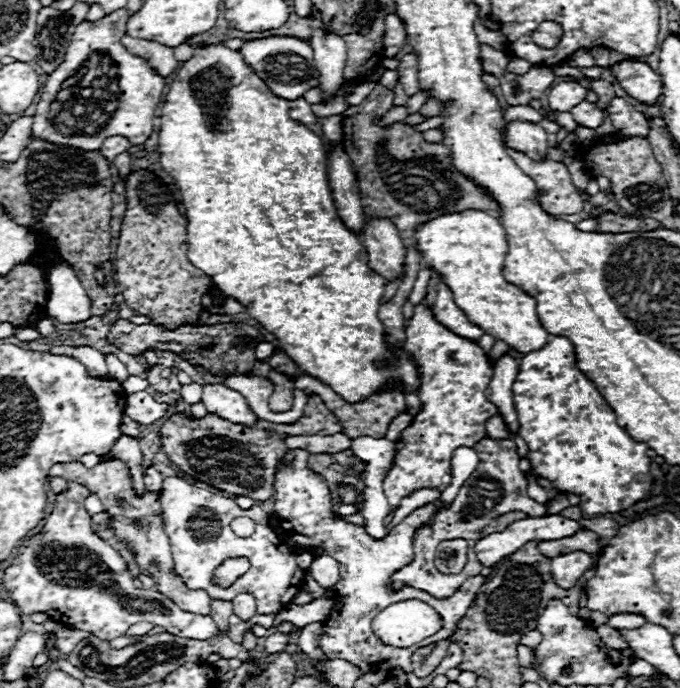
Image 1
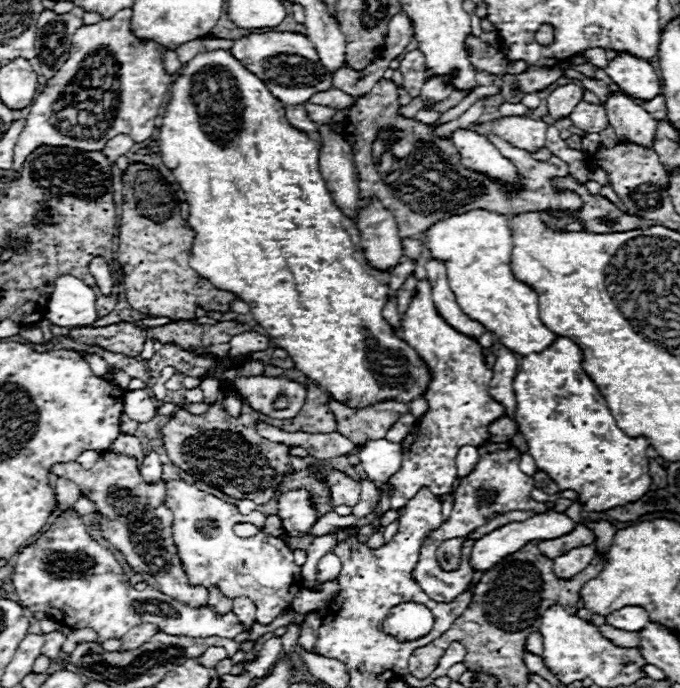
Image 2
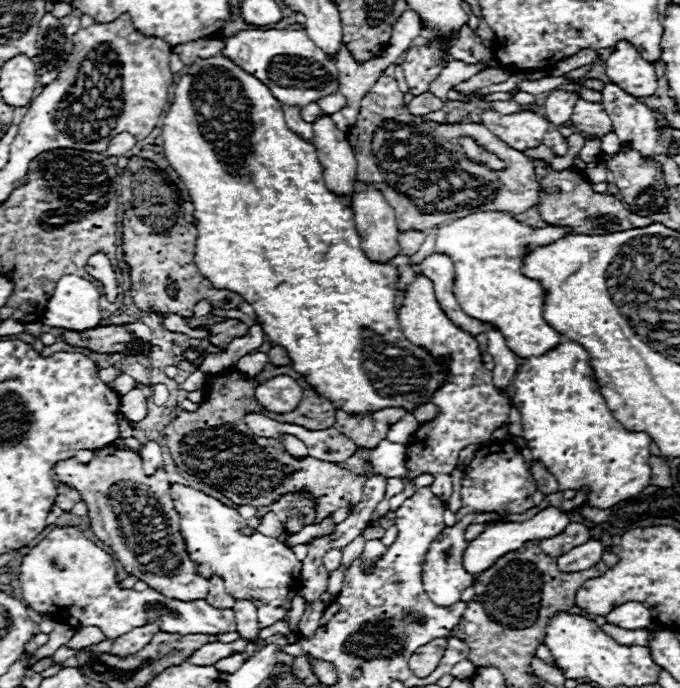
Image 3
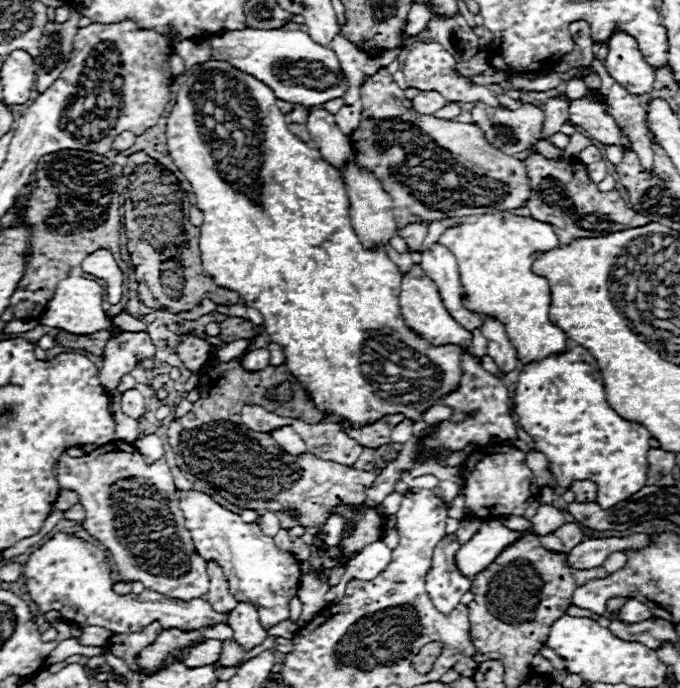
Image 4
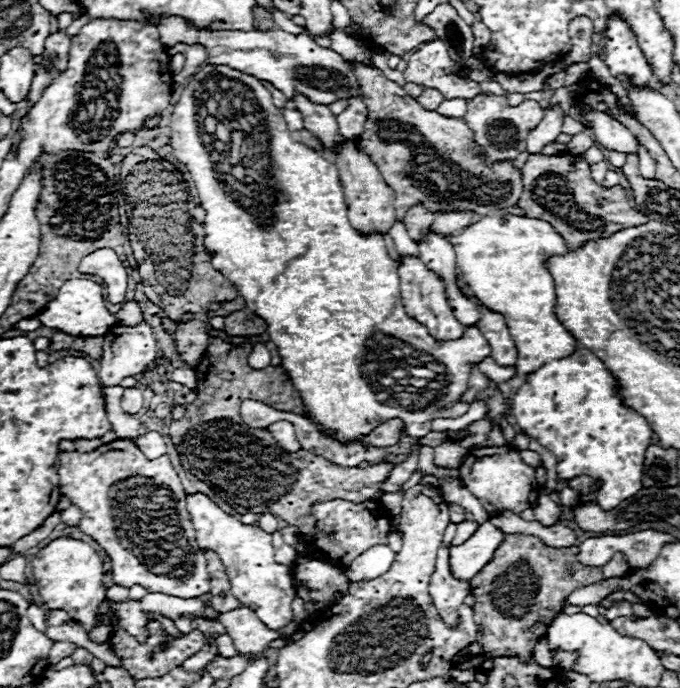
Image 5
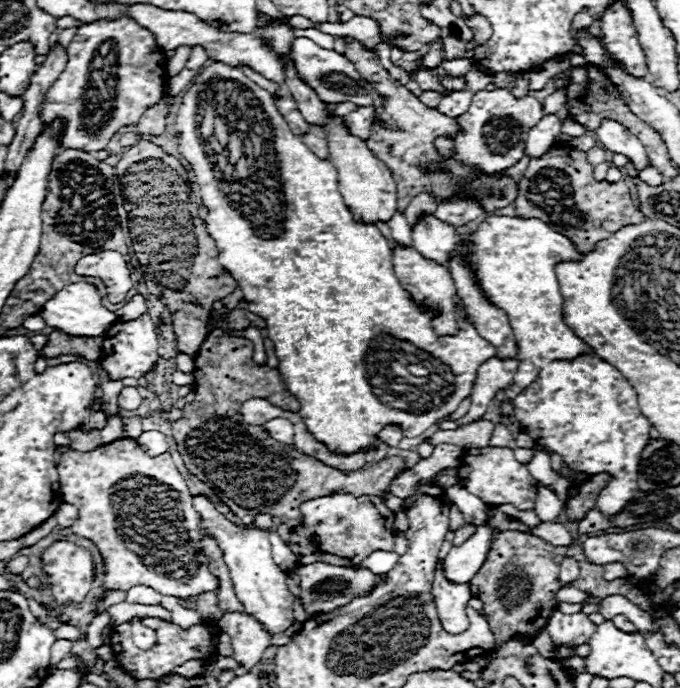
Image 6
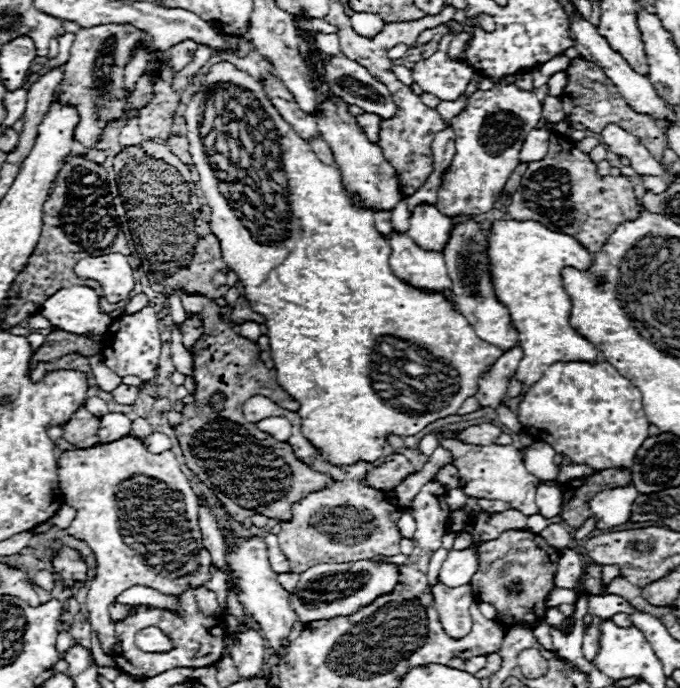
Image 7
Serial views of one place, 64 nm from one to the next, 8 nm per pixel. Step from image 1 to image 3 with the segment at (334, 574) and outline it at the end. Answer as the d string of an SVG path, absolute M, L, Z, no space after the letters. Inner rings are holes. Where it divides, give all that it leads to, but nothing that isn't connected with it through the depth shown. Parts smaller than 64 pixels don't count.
M336 548L334 550L328 550L326 556L324 556L324 568L326 568L326 572L336 570L340 564L342 564L342 552L336 550Z

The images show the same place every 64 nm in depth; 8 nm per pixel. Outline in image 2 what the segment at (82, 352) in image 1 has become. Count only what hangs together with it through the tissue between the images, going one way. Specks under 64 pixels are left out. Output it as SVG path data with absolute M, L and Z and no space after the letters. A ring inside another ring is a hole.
M82 354L82 356L84 356L84 360L90 364L90 368L92 368L92 372L94 372L96 376L104 376L104 374L108 372L108 364L106 364L104 358L100 358L100 356L96 356L96 354Z

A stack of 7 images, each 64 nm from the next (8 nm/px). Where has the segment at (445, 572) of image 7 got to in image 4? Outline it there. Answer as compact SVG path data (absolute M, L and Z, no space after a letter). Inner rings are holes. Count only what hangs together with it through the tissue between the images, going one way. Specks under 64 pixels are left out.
M486 520L482 522L482 528L458 550L456 564L464 576L474 578L478 572L482 572L486 566L490 566L498 554L514 544L520 538L520 532L506 528L498 520Z

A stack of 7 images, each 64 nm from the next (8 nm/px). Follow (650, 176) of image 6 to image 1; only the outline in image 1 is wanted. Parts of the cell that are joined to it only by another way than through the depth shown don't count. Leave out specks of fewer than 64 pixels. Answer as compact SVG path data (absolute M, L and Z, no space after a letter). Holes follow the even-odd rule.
M614 98L608 106L608 118L612 120L618 136L644 136L648 134L648 122L642 112L638 112L624 98Z

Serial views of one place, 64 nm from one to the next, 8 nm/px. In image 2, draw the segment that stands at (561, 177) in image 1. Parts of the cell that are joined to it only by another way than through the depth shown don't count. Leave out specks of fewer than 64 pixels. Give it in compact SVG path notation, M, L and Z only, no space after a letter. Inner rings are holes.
M380 80L366 96L358 100L354 110L348 112L344 136L354 152L362 198L360 204L366 206L372 198L378 198L384 208L390 208L390 212L396 218L400 238L412 238L428 230L434 222L442 218L464 214L478 208L502 212L506 216L524 210L576 212L582 208L582 200L576 192L570 190L560 192L552 186L552 178L568 176L568 164L562 162L560 158L552 156L548 162L534 160L532 154L528 154L526 150L514 148L496 134L492 134L488 130L490 128L488 124L472 126L476 132L486 134L494 142L494 146L502 152L502 156L506 156L518 168L518 174L524 180L524 188L520 194L516 192L506 194L498 184L464 168L452 142L438 140L432 134L432 126L400 118L396 114L398 106L400 104L394 82Z

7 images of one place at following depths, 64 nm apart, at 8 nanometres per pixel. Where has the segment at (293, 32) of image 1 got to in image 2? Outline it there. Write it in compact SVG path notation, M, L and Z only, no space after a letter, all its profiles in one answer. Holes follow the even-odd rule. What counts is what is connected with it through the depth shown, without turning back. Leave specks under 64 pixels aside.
M288 16L280 26L276 26L274 30L278 30L278 32L306 32L306 26L304 24L298 24L292 16Z

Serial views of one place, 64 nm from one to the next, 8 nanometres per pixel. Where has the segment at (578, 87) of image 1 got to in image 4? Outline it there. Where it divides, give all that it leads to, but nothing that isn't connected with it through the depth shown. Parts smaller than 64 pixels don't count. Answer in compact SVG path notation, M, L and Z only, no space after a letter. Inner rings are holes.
M554 96L546 102L544 106L544 138L552 136L560 130L560 126L564 126L568 122L568 108L570 108L570 98L568 96Z

